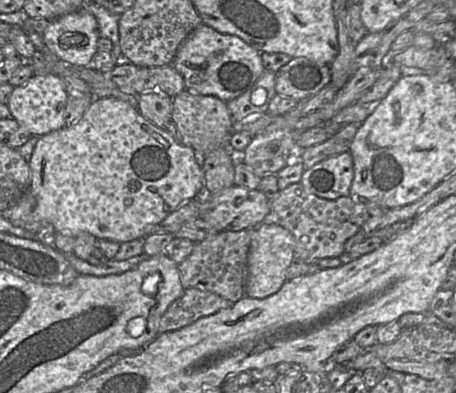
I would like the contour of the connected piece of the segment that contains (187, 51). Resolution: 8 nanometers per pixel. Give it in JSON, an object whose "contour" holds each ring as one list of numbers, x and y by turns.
{"contour":[[201,23,182,43,172,65,182,75,185,89,194,94,230,101,246,92,265,68,258,50,240,37,223,34]]}

